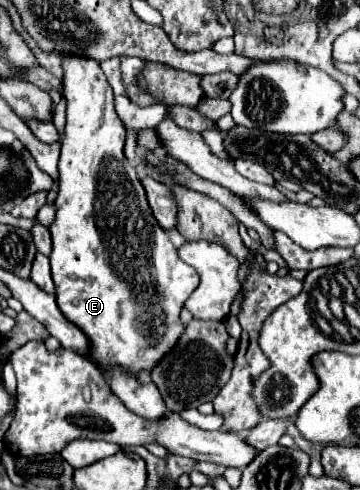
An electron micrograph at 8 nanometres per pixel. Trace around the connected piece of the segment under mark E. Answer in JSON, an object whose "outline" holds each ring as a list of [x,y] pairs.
{"outline":[[[62,56],[64,62],[64,98],[68,102],[66,108],[66,130],[64,130],[64,138],[62,138],[62,154],[60,154],[60,180],[58,180],[58,196],[56,196],[56,220],[50,226],[52,232],[52,254],[50,254],[50,266],[52,266],[52,278],[54,278],[54,286],[56,286],[56,302],[58,308],[62,310],[64,318],[72,324],[76,324],[88,338],[90,338],[90,350],[88,350],[88,358],[100,366],[102,370],[108,368],[122,368],[126,374],[130,376],[138,376],[142,370],[152,370],[156,366],[156,362],[160,362],[160,358],[164,358],[164,354],[168,354],[168,350],[172,350],[172,346],[176,346],[180,334],[184,332],[184,324],[180,322],[180,310],[184,306],[184,302],[190,298],[190,294],[196,290],[198,286],[198,274],[192,266],[188,266],[186,262],[180,262],[180,256],[176,252],[176,248],[172,246],[168,234],[164,232],[164,228],[156,222],[152,208],[146,200],[146,192],[144,186],[136,174],[136,168],[126,160],[124,156],[124,140],[126,140],[126,130],[114,110],[114,94],[112,94],[112,86],[108,84],[104,72],[100,70],[100,64],[96,64],[96,60],[90,58],[70,58],[70,56]]]}

